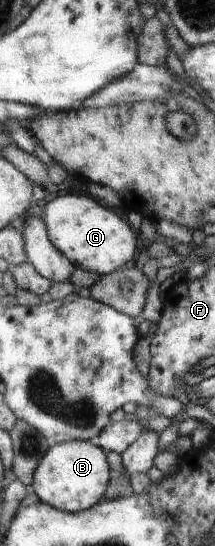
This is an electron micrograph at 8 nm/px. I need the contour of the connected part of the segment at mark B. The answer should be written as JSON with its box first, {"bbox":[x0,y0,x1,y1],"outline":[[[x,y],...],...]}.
{"bbox":[33,440,109,513],"outline":[[[73,440],[52,444],[33,474],[33,489],[40,501],[61,511],[79,513],[97,506],[109,483],[109,459],[91,442]]]}

